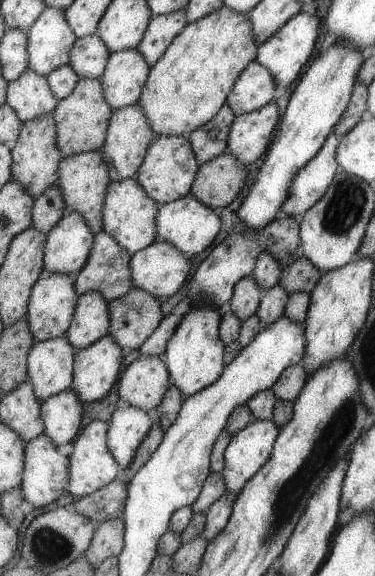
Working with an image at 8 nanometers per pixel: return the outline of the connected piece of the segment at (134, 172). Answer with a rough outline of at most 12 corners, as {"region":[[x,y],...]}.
{"region":[[141,104],[116,109],[103,146],[113,179],[137,177],[157,133]]}

